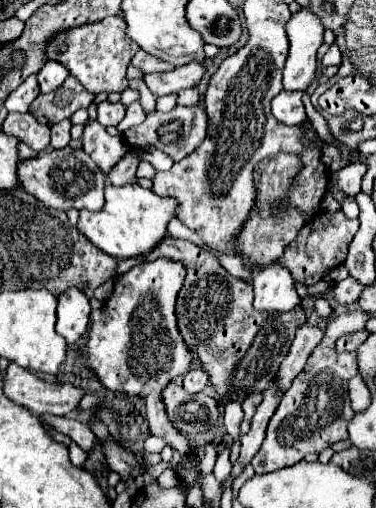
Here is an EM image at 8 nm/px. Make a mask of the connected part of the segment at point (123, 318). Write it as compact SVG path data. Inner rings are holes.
M159 257L154 262L148 262L148 260L138 262L126 274L122 274L122 278L118 276L114 280L114 292L104 302L104 306L100 310L92 310L92 314L90 314L92 328L90 328L88 344L86 344L88 346L88 366L96 372L96 376L102 380L102 384L108 390L114 390L114 392L128 392L128 394L144 396L144 400L148 404L150 432L164 438L180 454L194 452L194 448L190 448L186 436L180 434L170 424L170 420L166 418L160 392L164 390L164 386L170 380L174 380L180 374L186 374L190 370L190 364L192 364L192 358L194 358L192 352L186 348L186 344L184 344L184 340L182 340L182 336L176 328L176 316L174 316L176 296L178 296L178 290L182 288L185 275L186 269L182 266L182 262L167 257Z

